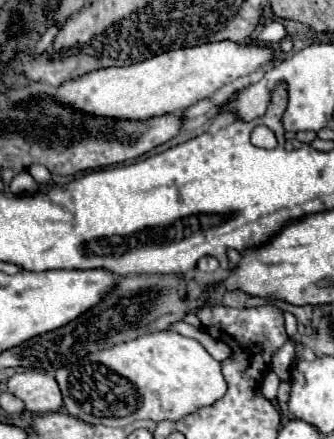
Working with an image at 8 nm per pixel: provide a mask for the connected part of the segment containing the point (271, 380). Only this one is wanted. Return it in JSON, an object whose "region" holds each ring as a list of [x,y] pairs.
{"region":[[[267,372],[265,374],[265,380],[263,380],[263,394],[269,398],[269,400],[275,400],[277,398],[277,388],[279,388],[279,378],[275,376],[275,372]]]}

